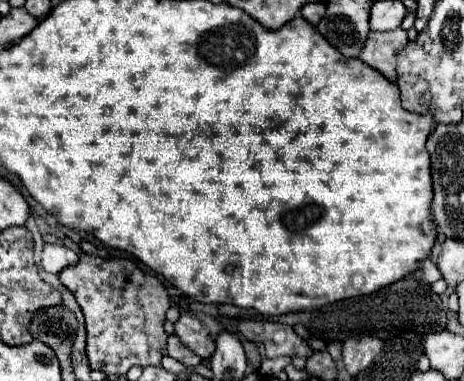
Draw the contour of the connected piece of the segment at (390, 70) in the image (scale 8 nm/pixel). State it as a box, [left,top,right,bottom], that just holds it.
[359,29,407,83]

